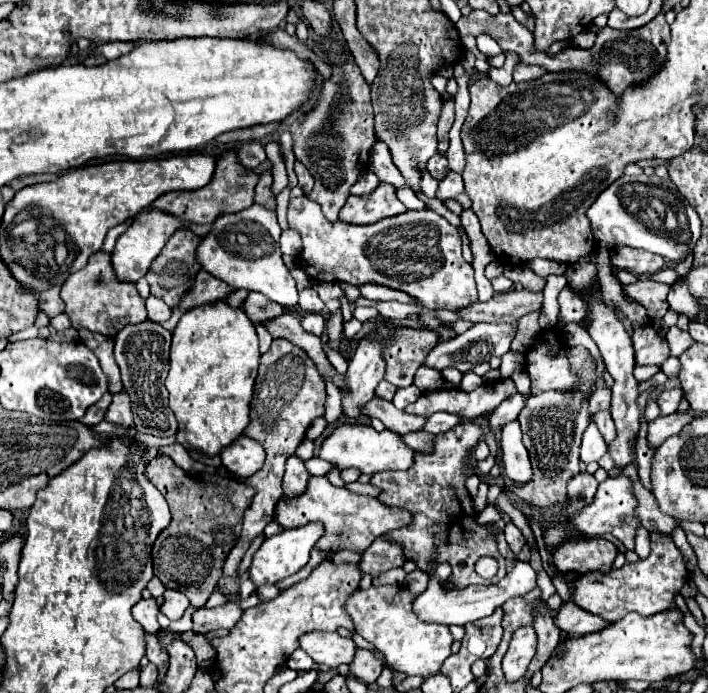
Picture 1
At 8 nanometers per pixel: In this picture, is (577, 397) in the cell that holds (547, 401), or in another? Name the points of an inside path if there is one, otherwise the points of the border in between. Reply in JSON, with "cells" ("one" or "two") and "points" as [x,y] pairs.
{"cells":"one","points":[[563,403]]}

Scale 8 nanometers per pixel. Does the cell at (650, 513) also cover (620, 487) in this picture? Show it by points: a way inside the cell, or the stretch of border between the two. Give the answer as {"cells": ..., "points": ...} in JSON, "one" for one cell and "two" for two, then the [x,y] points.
{"cells":"two","points":[[610,477],[625,474],[632,479],[633,491],[638,499],[636,512],[641,525]]}

